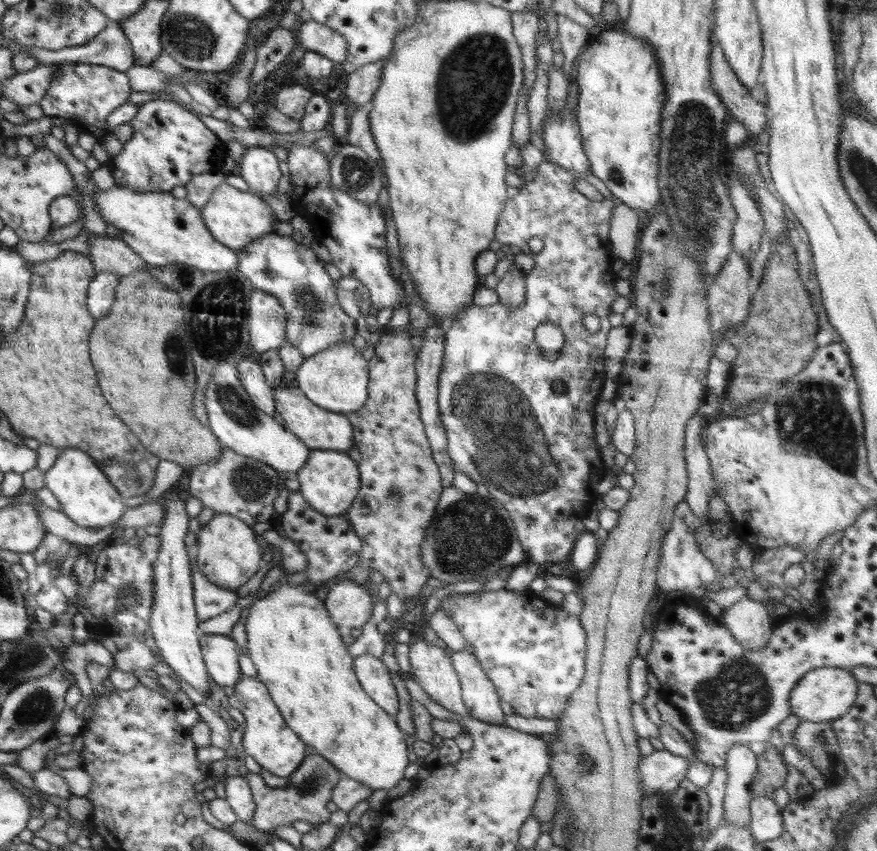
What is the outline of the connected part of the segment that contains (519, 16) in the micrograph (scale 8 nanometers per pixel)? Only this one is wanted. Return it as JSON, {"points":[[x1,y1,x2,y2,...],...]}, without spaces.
{"points":[[534,11,510,12,513,35,521,48,524,68,524,87,529,91,536,78,536,39,540,25,538,15]]}

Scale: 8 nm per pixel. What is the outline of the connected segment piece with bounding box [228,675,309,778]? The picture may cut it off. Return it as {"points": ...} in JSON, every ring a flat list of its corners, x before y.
{"points":[[242,675,233,688,234,694,228,697,228,704,231,708,238,708,245,716,242,741,245,757,251,756,262,769,280,778,290,777,306,758,309,752,307,744,286,724,263,683]]}

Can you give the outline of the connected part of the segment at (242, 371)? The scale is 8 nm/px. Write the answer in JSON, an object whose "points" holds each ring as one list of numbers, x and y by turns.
{"points":[[244,356,238,360,237,375,252,402,270,418,275,413,274,389,266,384,260,363]]}

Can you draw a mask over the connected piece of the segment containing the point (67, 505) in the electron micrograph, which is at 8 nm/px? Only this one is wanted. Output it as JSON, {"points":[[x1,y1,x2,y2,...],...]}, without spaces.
{"points":[[60,450,53,467,45,472,45,486,60,502,60,510,80,526,106,528,125,514,126,502,95,459,82,450]]}

